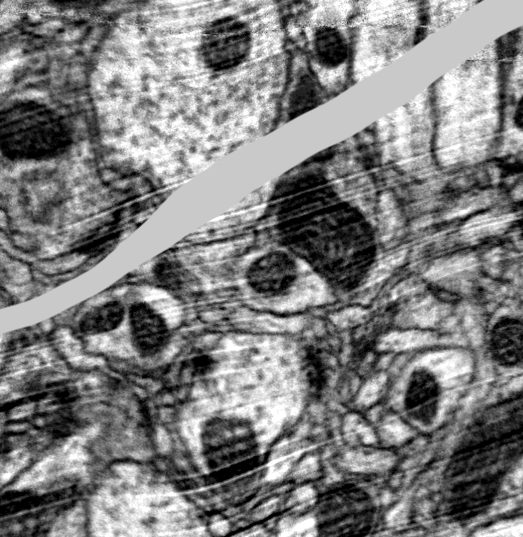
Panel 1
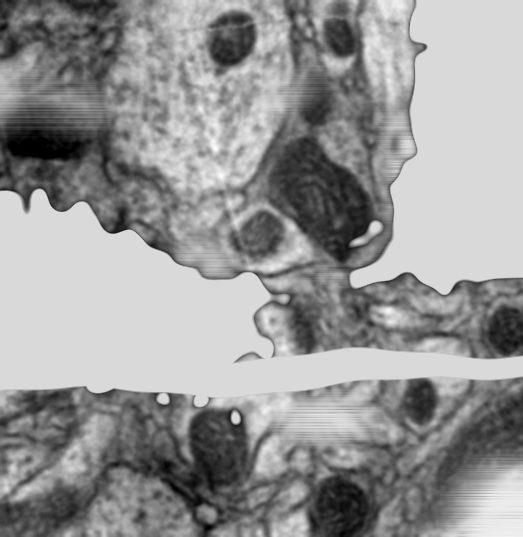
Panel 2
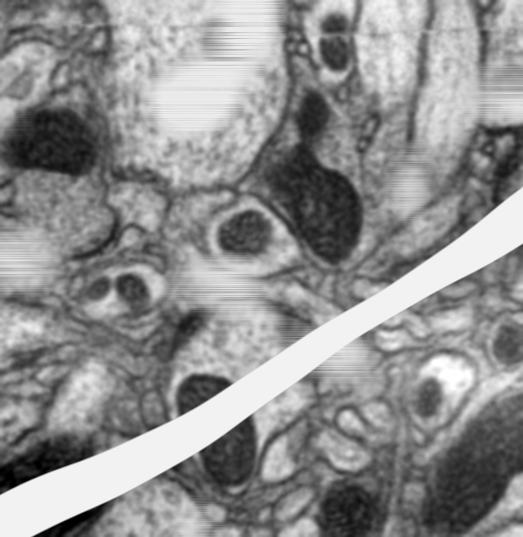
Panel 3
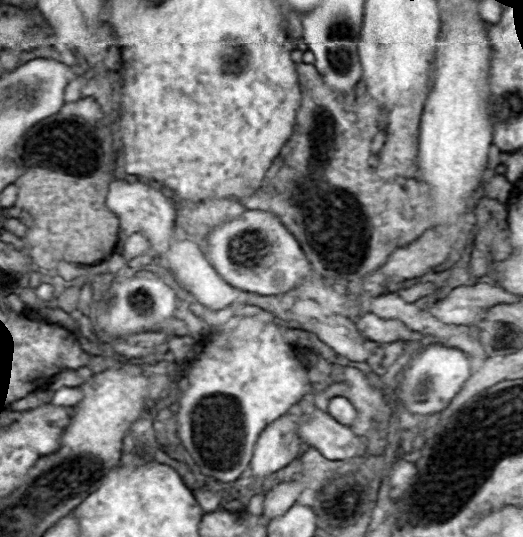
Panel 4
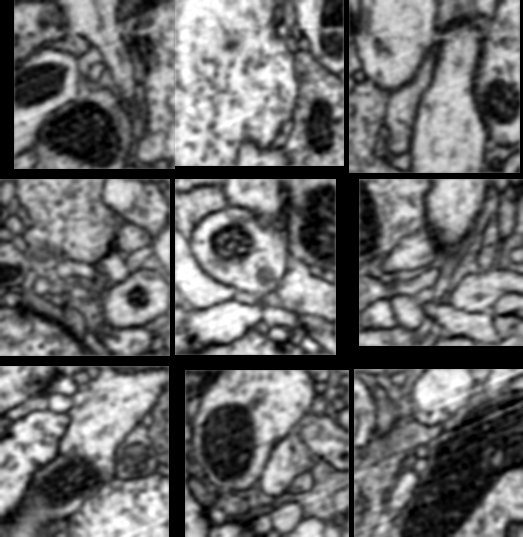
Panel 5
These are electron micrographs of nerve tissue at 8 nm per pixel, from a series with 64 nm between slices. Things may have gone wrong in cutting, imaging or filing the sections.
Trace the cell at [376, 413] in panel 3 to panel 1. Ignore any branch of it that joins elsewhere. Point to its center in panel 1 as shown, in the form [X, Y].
[391, 430]

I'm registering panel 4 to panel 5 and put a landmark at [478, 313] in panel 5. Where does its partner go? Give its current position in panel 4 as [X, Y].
[468, 325]

